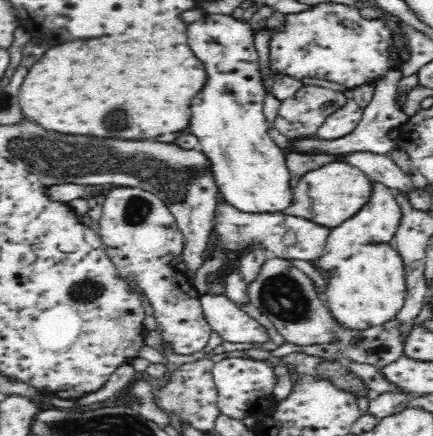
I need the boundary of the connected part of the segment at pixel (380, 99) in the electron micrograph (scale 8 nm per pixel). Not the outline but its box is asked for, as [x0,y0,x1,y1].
[289,69,409,155]

